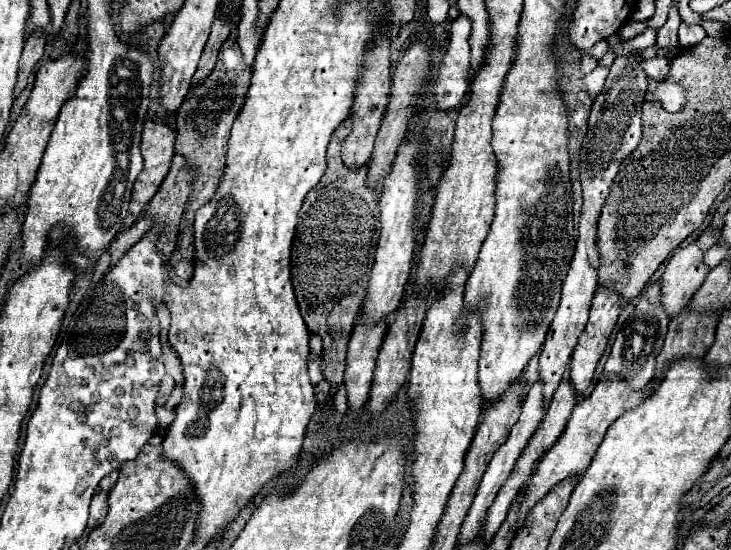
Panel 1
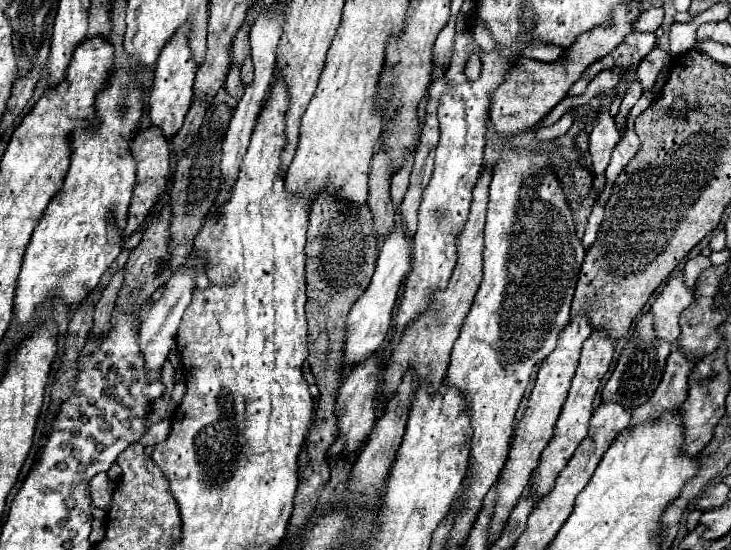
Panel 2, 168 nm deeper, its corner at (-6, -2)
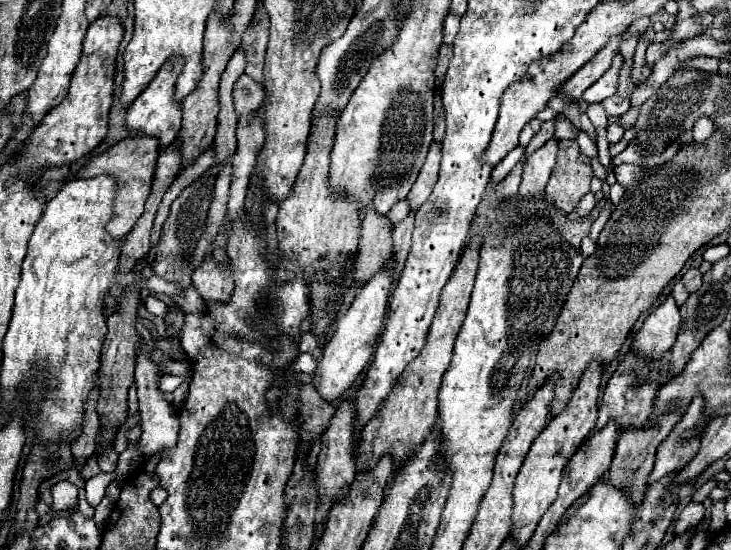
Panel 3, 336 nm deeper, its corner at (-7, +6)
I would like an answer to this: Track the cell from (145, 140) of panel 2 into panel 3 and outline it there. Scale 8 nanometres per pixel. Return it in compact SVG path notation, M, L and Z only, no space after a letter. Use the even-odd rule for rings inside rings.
M146 134L128 136L120 142L116 142L104 154L94 156L90 160L90 164L76 174L78 178L92 178L92 176L98 176L98 174L112 174L112 176L116 176L118 184L122 184L122 190L118 192L116 206L114 206L114 218L106 226L106 230L116 240L120 240L120 236L126 236L132 230L132 226L136 224L136 220L144 214L144 202L150 194L150 186L152 186L152 178L154 178L154 170L156 170L158 148L160 148L158 138L154 138L154 136L146 136Z

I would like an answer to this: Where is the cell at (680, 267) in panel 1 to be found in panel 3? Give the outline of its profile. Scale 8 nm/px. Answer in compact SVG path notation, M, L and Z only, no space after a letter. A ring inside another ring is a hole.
M672 294L644 320L640 332L634 338L634 350L642 356L660 358L672 348L680 330L680 312Z

